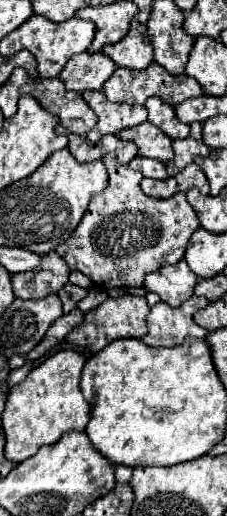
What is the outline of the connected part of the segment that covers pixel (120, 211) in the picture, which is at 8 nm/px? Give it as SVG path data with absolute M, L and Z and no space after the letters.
M112 152L102 160L108 170L108 186L92 196L78 228L56 252L68 262L70 270L80 270L102 290L140 288L148 272L184 258L188 240L200 222L184 192L170 198L146 196L140 188L142 174L128 164L120 164Z

